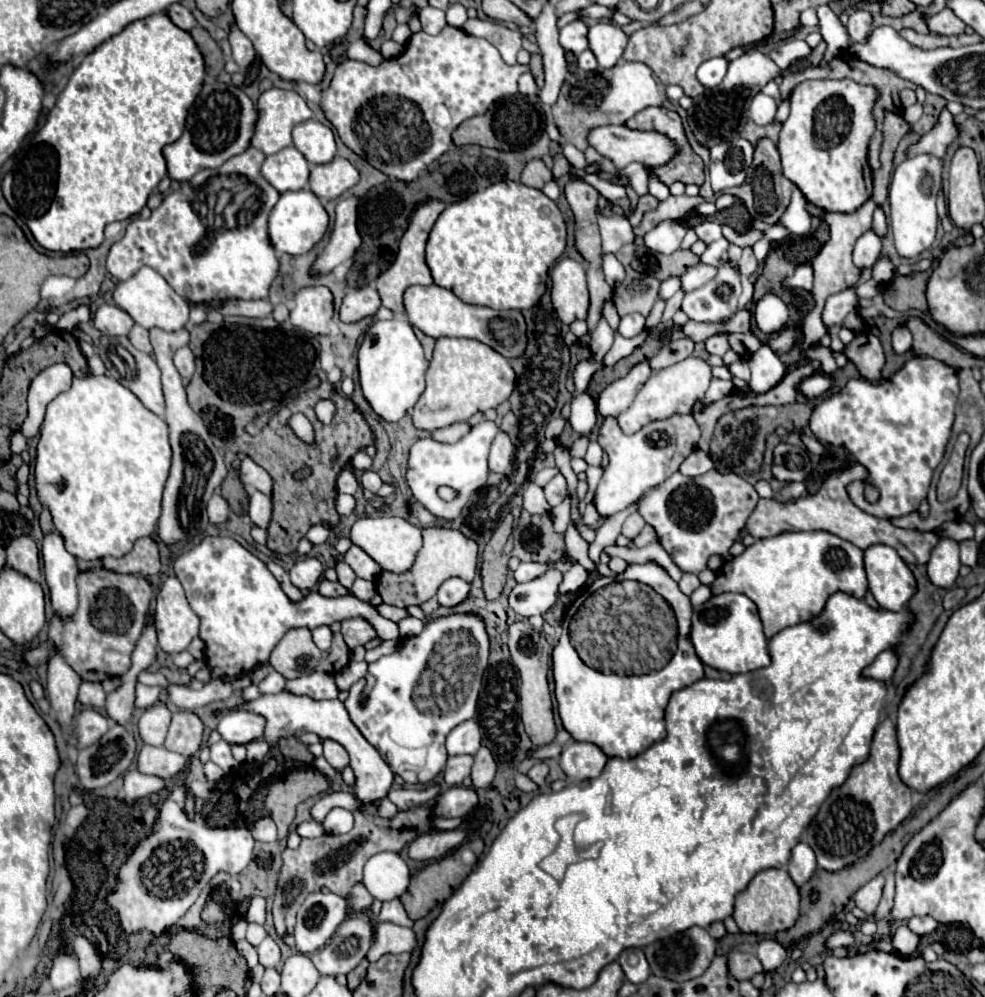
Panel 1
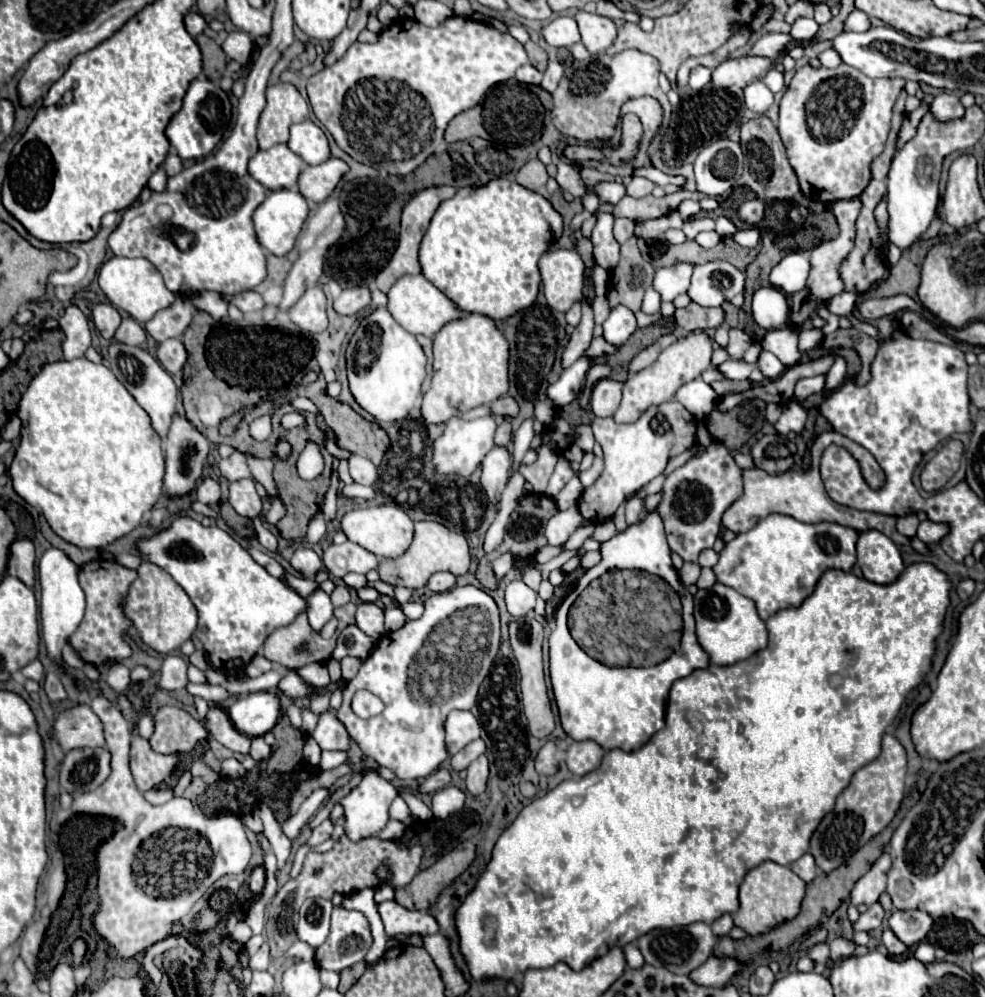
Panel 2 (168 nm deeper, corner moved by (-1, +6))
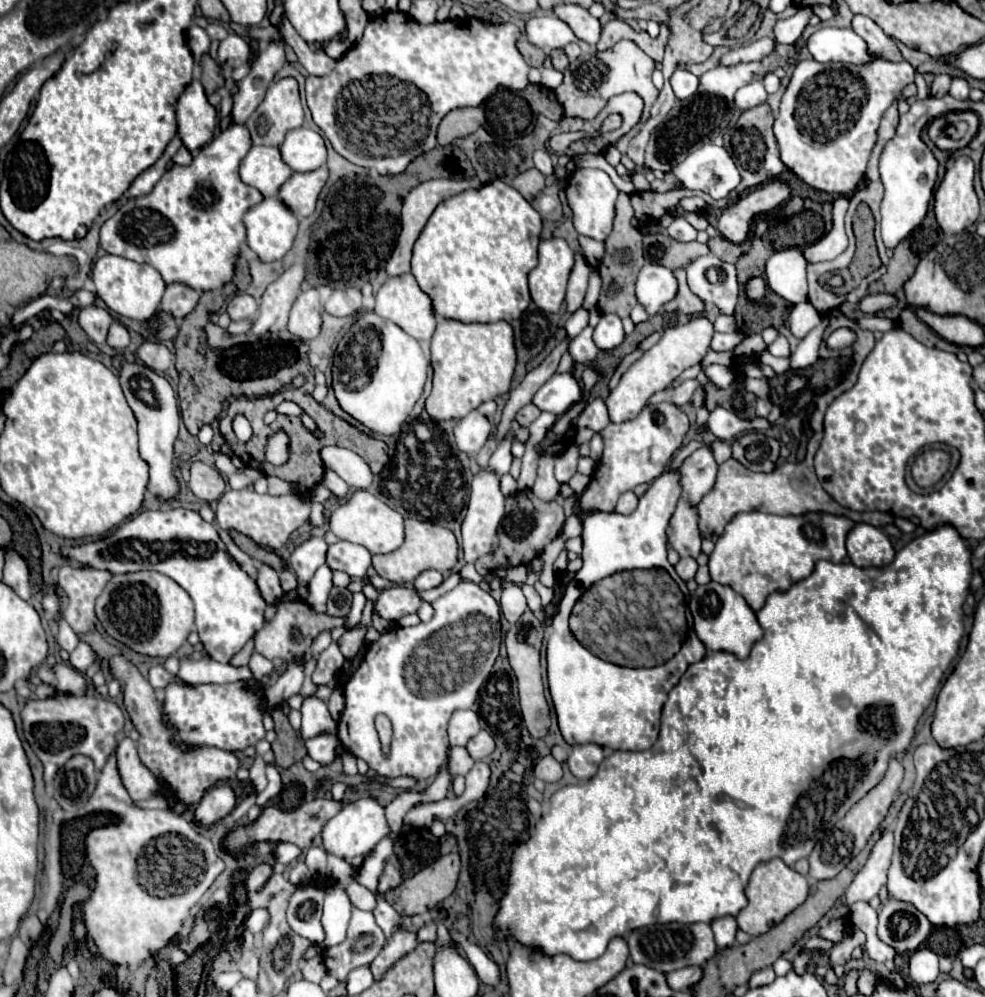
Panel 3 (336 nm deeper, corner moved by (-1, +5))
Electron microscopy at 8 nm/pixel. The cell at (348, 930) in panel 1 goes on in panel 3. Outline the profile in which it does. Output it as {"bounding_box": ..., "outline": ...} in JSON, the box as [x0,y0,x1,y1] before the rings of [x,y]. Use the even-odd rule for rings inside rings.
{"bounding_box":[323,908,385,980],"outline":[[[353,908],[347,938],[341,944],[323,950],[325,968],[333,978],[345,980],[353,968],[371,964],[371,960],[381,952],[383,944],[385,936],[375,924],[373,914]]]}

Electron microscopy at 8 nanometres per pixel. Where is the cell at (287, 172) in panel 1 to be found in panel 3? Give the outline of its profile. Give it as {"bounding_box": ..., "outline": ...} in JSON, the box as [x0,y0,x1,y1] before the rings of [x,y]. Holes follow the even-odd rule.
{"bounding_box":[241,146,293,198],"outline":[[[253,146],[241,162],[241,180],[257,188],[265,198],[277,196],[279,188],[291,178],[293,170],[283,162],[279,148]]]}

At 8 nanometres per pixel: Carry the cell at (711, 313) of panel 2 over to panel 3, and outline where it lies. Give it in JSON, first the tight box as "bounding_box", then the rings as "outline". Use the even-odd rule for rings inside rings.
{"bounding_box":[665,268,705,314],"outline":[[[677,268],[675,270],[675,276],[679,280],[679,294],[665,304],[665,310],[667,312],[683,312],[683,314],[705,314],[705,304],[703,300],[699,300],[687,286],[687,280],[685,280],[685,270],[683,268]]]}

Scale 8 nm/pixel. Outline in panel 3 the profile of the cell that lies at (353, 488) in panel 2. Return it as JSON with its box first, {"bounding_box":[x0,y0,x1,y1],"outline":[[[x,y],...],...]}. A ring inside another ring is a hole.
{"bounding_box":[321,470,349,498],"outline":[[[325,470],[325,478],[323,478],[321,484],[327,486],[327,488],[329,488],[333,494],[337,494],[339,498],[343,498],[343,496],[349,494],[349,486],[347,486],[333,470]]]}

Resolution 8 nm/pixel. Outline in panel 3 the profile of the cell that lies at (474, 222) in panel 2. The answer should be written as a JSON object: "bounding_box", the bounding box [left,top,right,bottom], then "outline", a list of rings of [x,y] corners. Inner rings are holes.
{"bounding_box":[411,180,543,322],"outline":[[[493,180],[481,188],[469,188],[443,200],[413,248],[411,272],[417,284],[433,300],[435,314],[461,322],[511,322],[517,320],[531,302],[527,276],[537,264],[537,246],[541,242],[543,220],[539,212],[509,184]]]}

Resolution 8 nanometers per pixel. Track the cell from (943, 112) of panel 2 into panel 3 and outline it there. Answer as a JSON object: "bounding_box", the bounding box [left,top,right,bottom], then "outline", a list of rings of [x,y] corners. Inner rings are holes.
{"bounding_box":[949,78,969,100],"outline":[[[965,78],[953,80],[953,82],[951,82],[951,88],[949,88],[949,96],[953,96],[955,100],[967,100],[967,98],[969,98],[967,80],[965,80]]]}

